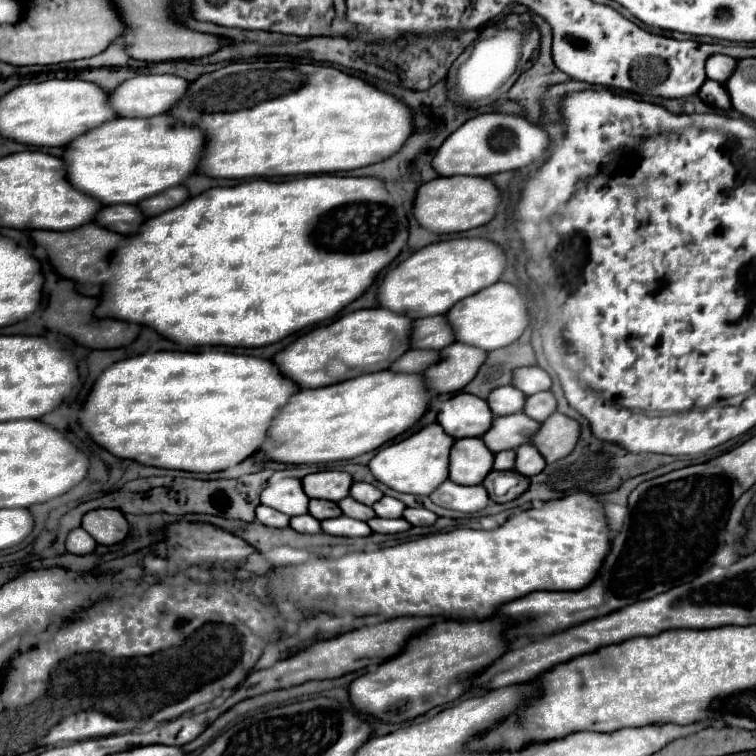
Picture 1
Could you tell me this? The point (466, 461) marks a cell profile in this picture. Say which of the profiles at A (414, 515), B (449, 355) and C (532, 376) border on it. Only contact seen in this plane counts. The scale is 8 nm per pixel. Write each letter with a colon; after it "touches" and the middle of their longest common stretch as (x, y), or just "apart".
A: apart
B: apart
C: apart

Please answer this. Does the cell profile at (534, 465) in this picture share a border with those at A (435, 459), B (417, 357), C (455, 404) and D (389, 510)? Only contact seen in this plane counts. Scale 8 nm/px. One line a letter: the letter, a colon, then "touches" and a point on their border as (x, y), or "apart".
A: apart
B: apart
C: apart
D: apart

